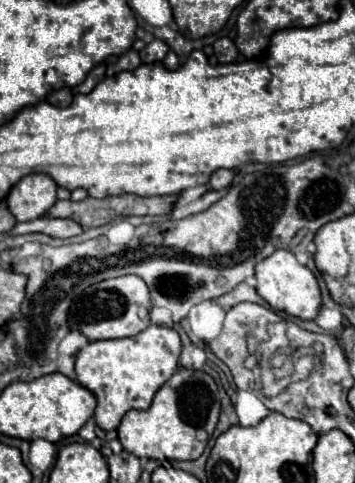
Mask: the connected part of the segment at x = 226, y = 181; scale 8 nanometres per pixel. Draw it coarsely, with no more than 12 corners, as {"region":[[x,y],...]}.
{"region":[[218,169],[210,177],[212,189],[224,189],[232,183],[232,169]]}

